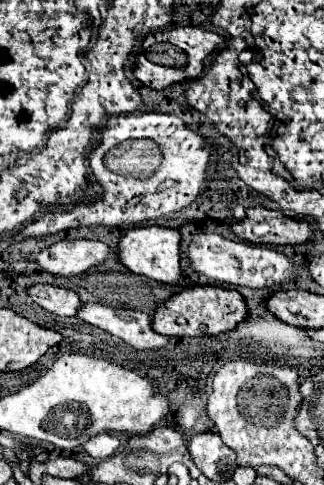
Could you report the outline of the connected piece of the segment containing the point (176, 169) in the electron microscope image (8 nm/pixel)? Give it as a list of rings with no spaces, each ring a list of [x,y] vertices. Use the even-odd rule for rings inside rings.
[[[143,112],[110,118],[98,144],[88,154],[90,170],[104,194],[95,202],[64,211],[64,231],[81,224],[110,228],[135,226],[190,206],[204,184],[208,158],[206,140],[172,114]]]

